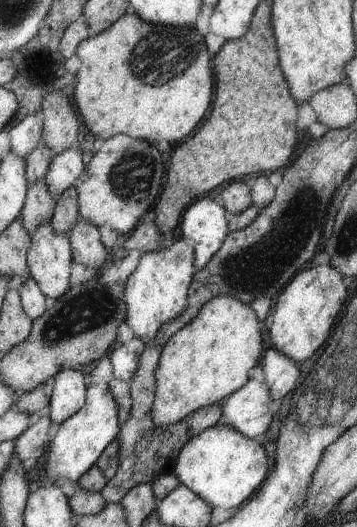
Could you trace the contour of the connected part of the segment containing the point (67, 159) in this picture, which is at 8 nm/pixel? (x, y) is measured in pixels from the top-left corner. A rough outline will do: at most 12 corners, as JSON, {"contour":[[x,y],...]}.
{"contour":[[78,147],[53,156],[43,181],[56,201],[78,181],[87,156]]}

